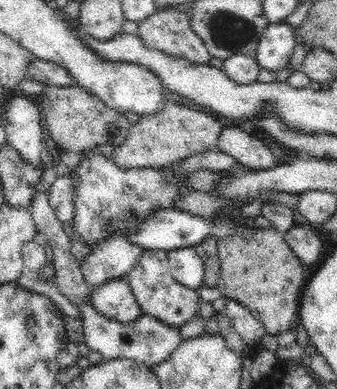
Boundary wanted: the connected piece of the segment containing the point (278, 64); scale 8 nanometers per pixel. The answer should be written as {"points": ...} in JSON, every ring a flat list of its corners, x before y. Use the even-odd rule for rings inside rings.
{"points":[[286,22,269,23,260,36,254,58,262,69,276,72,287,67,296,44,293,26]]}

